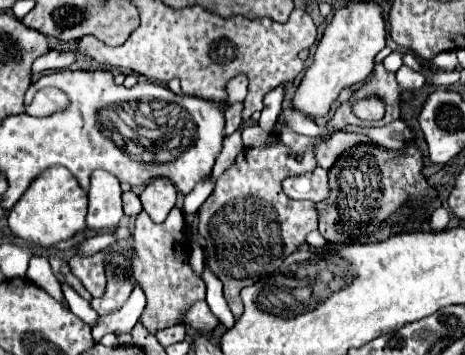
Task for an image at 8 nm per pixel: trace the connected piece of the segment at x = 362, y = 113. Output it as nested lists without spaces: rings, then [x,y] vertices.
[[[369,94],[363,100],[353,102],[351,110],[361,120],[381,120],[385,116],[385,102],[377,94]]]

